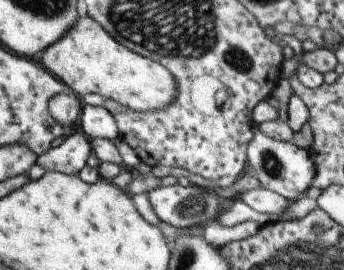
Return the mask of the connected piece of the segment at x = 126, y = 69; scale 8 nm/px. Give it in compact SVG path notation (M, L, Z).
M90 16L80 17L74 29L44 49L40 61L81 100L89 94L98 94L134 111L148 113L166 109L178 97L178 85L164 65L128 51Z

